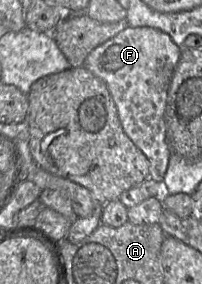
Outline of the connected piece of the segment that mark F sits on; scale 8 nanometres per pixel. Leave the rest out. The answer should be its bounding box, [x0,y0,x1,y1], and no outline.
[82,26,182,182]

